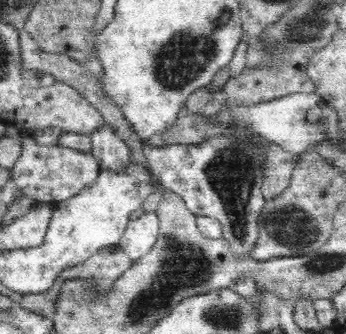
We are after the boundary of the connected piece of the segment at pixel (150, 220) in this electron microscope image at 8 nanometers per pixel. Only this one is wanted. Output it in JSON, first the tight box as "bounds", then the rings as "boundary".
{"bounds":[119,212,160,262],"boundary":[[[144,212],[130,220],[120,240],[119,246],[134,262],[151,252],[158,237],[160,222],[155,212]]]}

